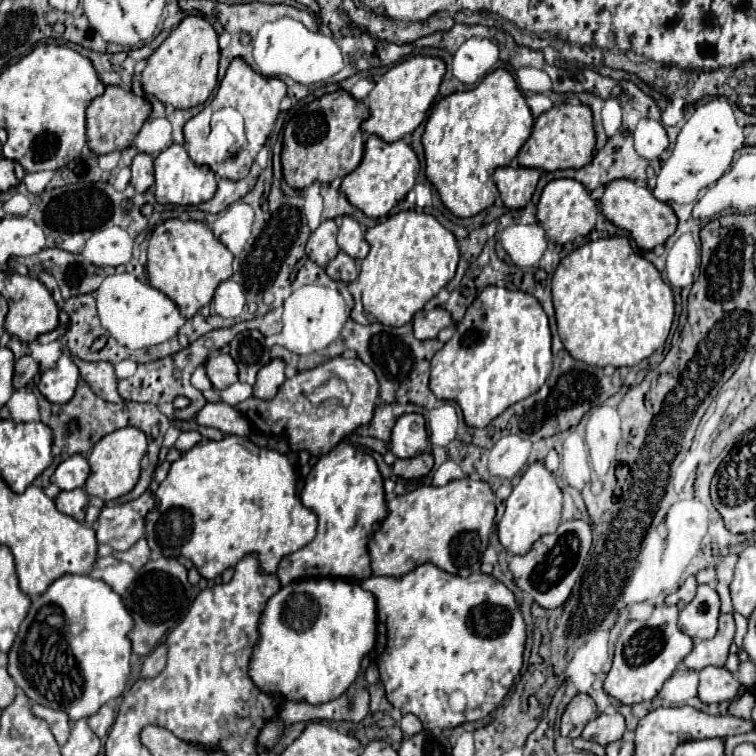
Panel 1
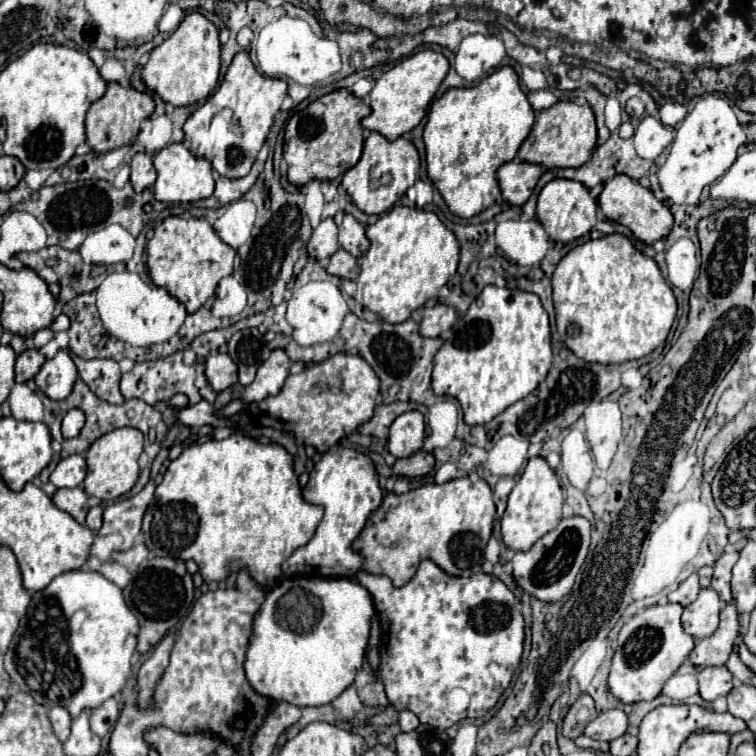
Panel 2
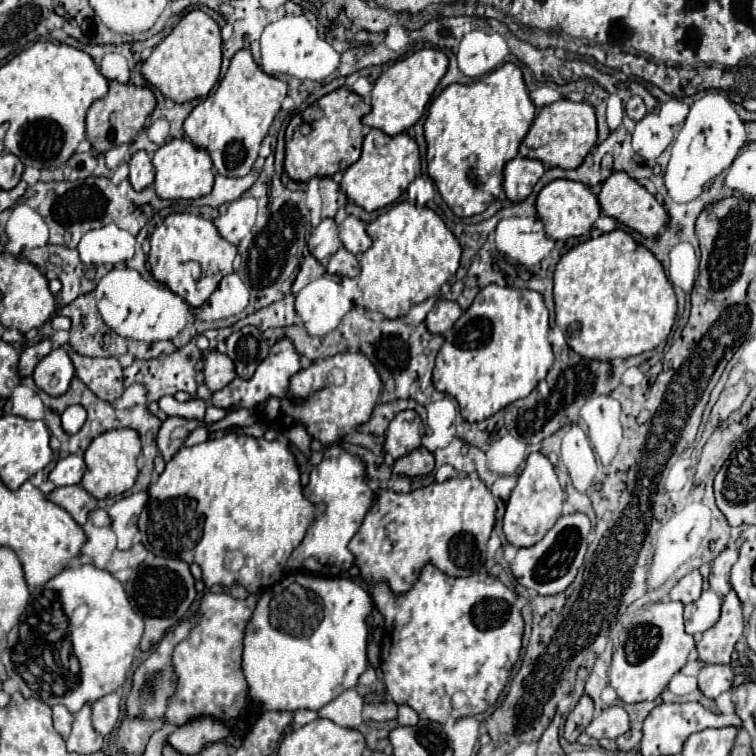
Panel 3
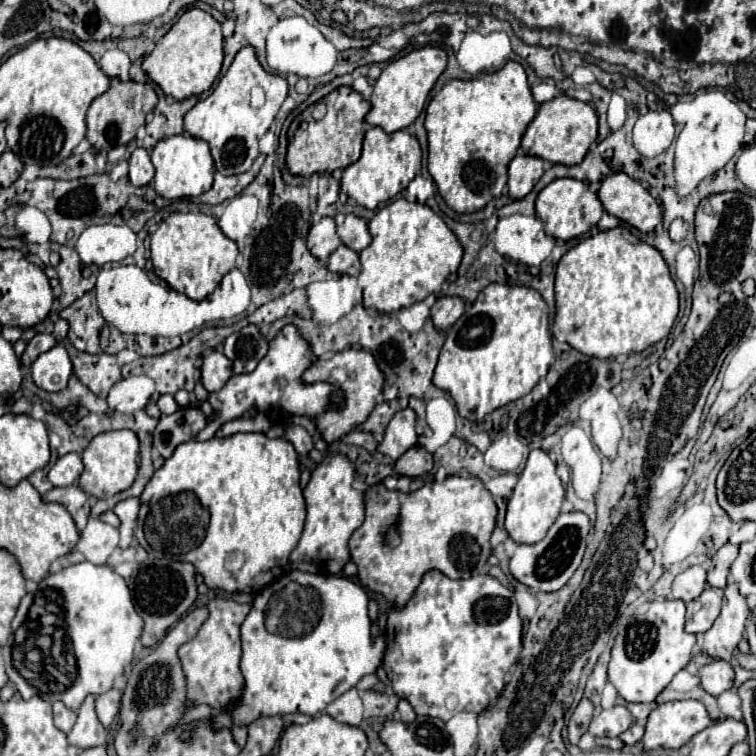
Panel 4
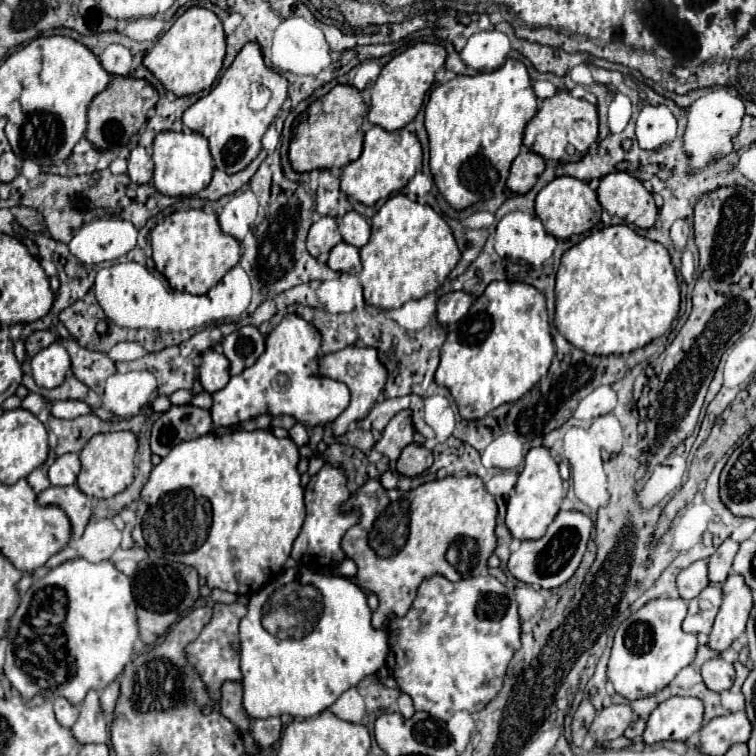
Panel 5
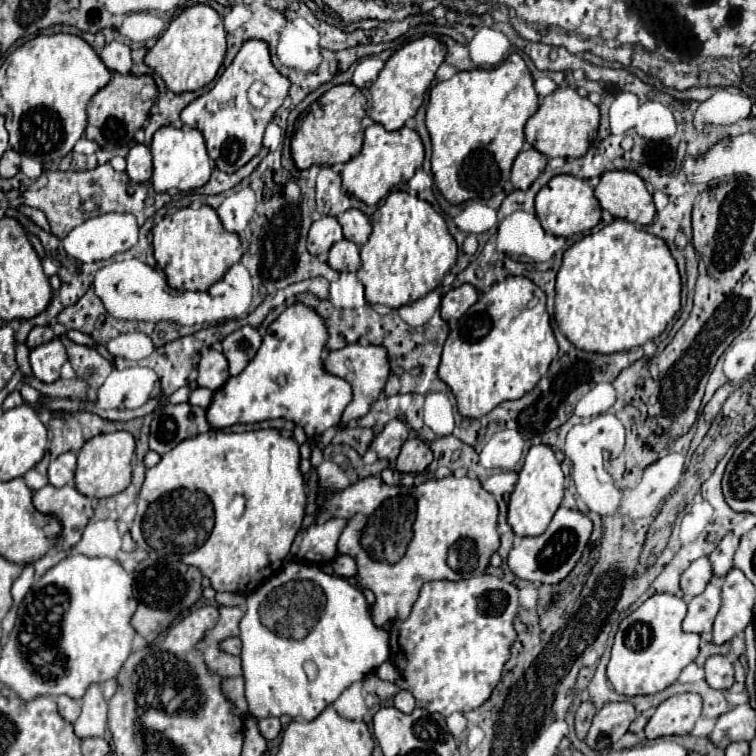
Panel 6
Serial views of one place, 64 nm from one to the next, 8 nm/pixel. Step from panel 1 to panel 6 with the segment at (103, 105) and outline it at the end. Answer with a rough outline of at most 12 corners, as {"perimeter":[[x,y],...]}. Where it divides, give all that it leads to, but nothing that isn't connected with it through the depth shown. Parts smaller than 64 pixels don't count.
{"perimeter":[[112,74],[88,104],[84,136],[132,142],[156,102],[152,76]]}

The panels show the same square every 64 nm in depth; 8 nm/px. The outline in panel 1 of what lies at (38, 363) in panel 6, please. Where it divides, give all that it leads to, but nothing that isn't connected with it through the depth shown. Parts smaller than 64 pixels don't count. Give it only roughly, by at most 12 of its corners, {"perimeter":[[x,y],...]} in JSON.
{"perimeter":[[62,354],[42,370],[38,390],[54,404],[74,396],[78,366]]}

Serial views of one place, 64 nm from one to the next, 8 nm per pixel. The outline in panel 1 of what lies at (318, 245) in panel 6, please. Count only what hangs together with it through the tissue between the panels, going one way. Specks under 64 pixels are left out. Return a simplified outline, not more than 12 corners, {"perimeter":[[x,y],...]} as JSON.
{"perimeter":[[324,220],[310,236],[306,254],[326,266],[338,252],[334,220]]}

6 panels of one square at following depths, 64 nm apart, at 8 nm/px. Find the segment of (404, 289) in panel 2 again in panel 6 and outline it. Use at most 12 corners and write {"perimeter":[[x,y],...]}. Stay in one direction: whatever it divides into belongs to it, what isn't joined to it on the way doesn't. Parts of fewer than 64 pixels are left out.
{"perimeter":[[388,194],[356,272],[392,310],[424,298],[456,264],[444,218]]}

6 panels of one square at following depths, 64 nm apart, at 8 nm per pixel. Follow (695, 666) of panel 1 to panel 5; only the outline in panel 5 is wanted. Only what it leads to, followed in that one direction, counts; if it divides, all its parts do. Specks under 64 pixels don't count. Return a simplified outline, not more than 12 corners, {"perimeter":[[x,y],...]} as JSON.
{"perimeter":[[732,572],[708,646],[724,652],[744,632],[752,590]]}

